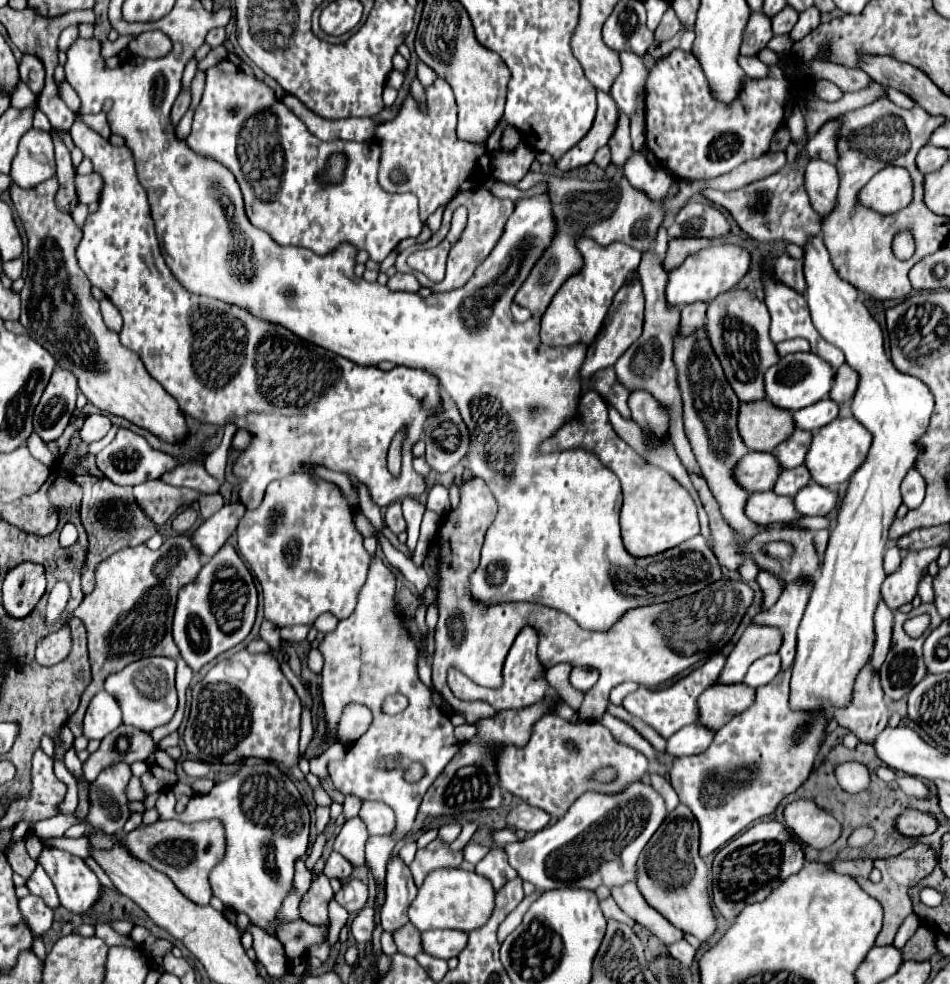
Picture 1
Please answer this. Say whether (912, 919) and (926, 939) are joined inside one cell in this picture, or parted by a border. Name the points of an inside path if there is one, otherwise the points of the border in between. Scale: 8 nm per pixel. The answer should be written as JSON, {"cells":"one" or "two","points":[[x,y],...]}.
{"cells":"two","points":[[901,950],[906,945],[906,942],[908,942],[908,940],[912,938],[914,932],[916,932],[916,930],[918,930],[918,928],[922,924]]}

